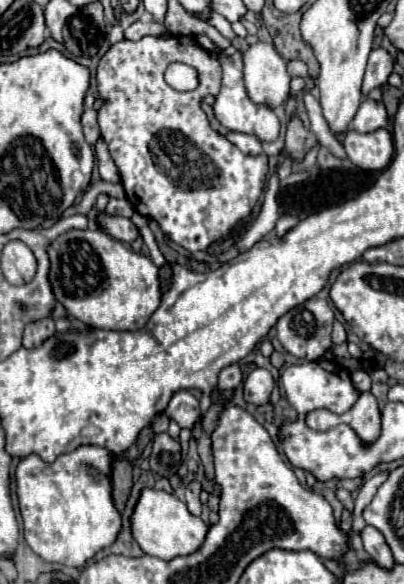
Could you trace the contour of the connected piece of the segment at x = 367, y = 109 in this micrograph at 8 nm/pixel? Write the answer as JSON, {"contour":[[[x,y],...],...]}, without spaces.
{"contour":[[[372,99],[362,101],[362,105],[352,121],[352,129],[356,129],[358,133],[372,133],[386,125],[388,125],[388,115],[386,115],[384,103],[378,103]]]}

